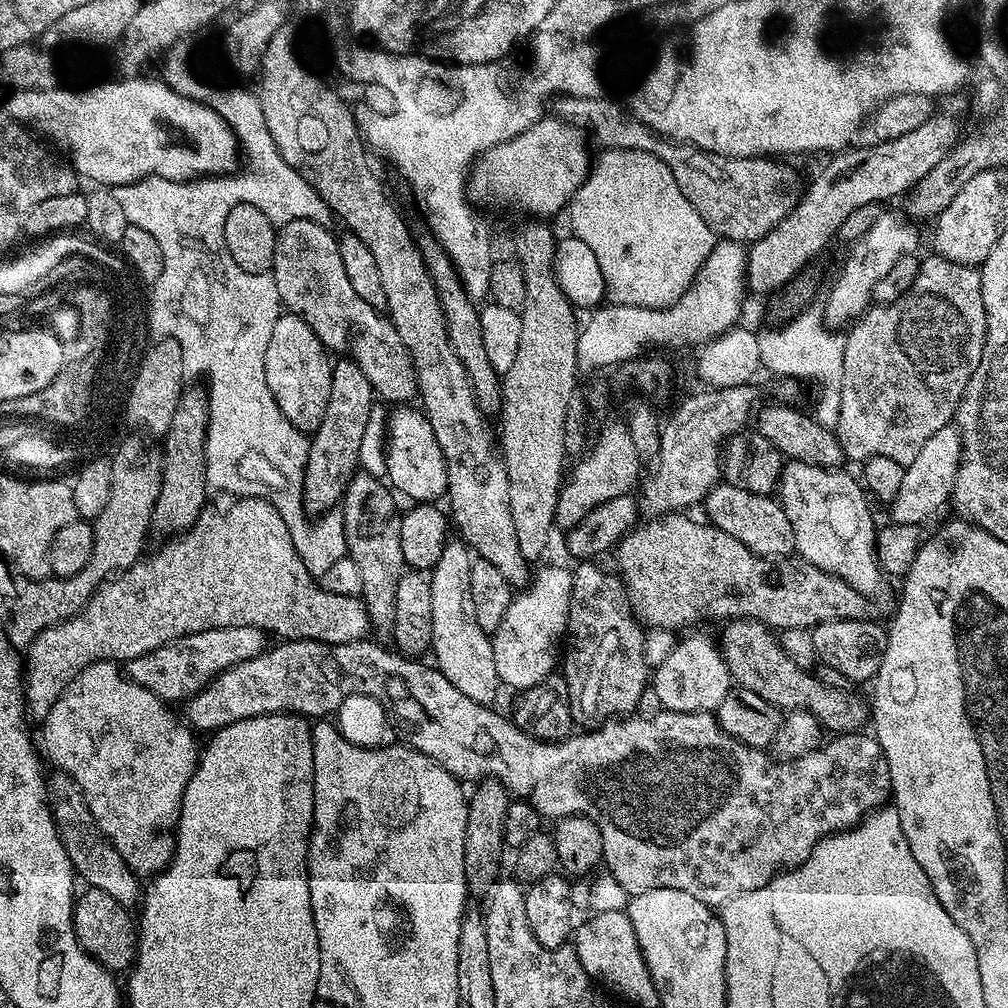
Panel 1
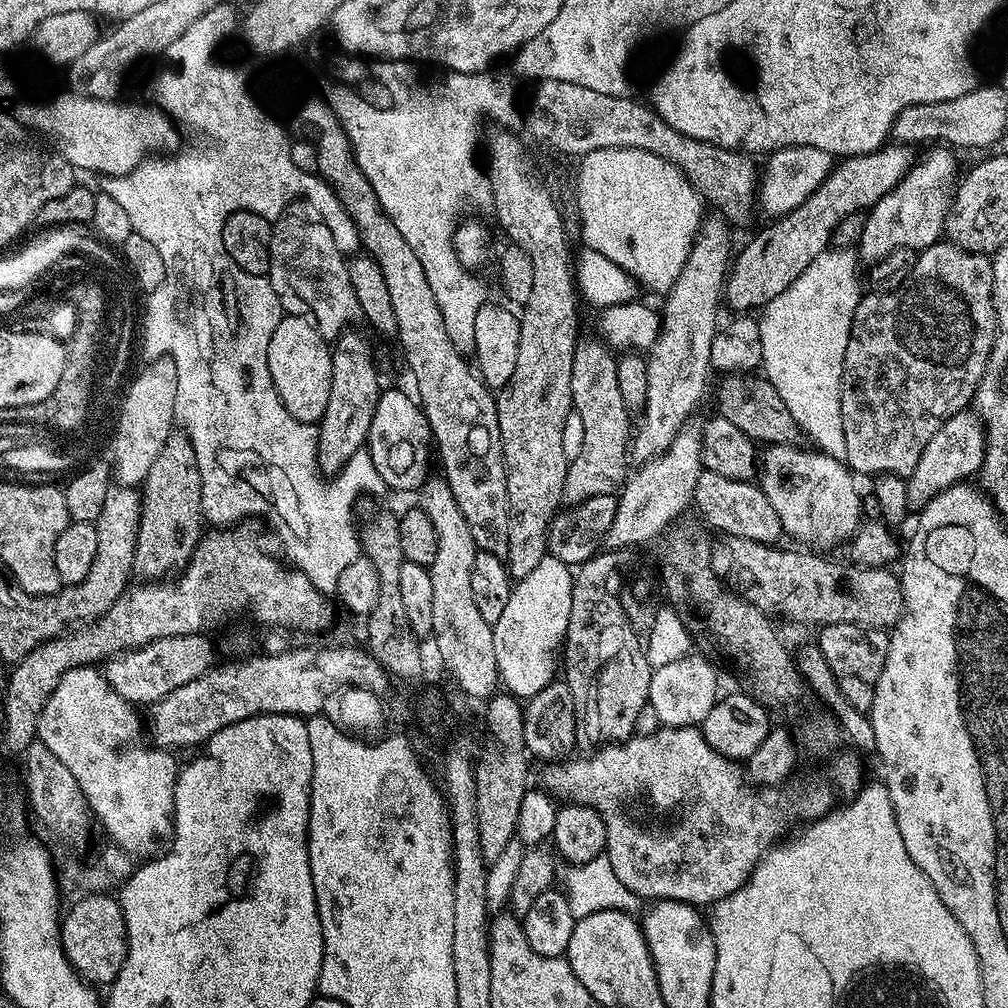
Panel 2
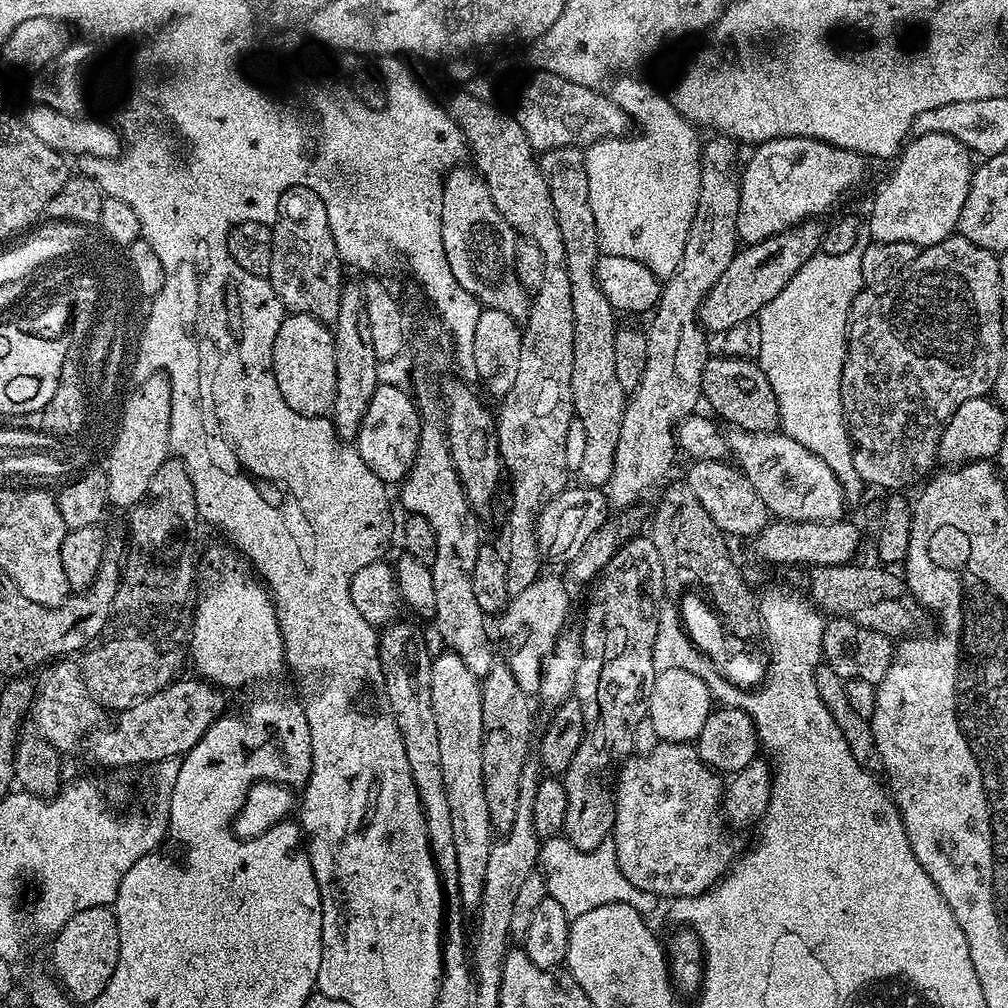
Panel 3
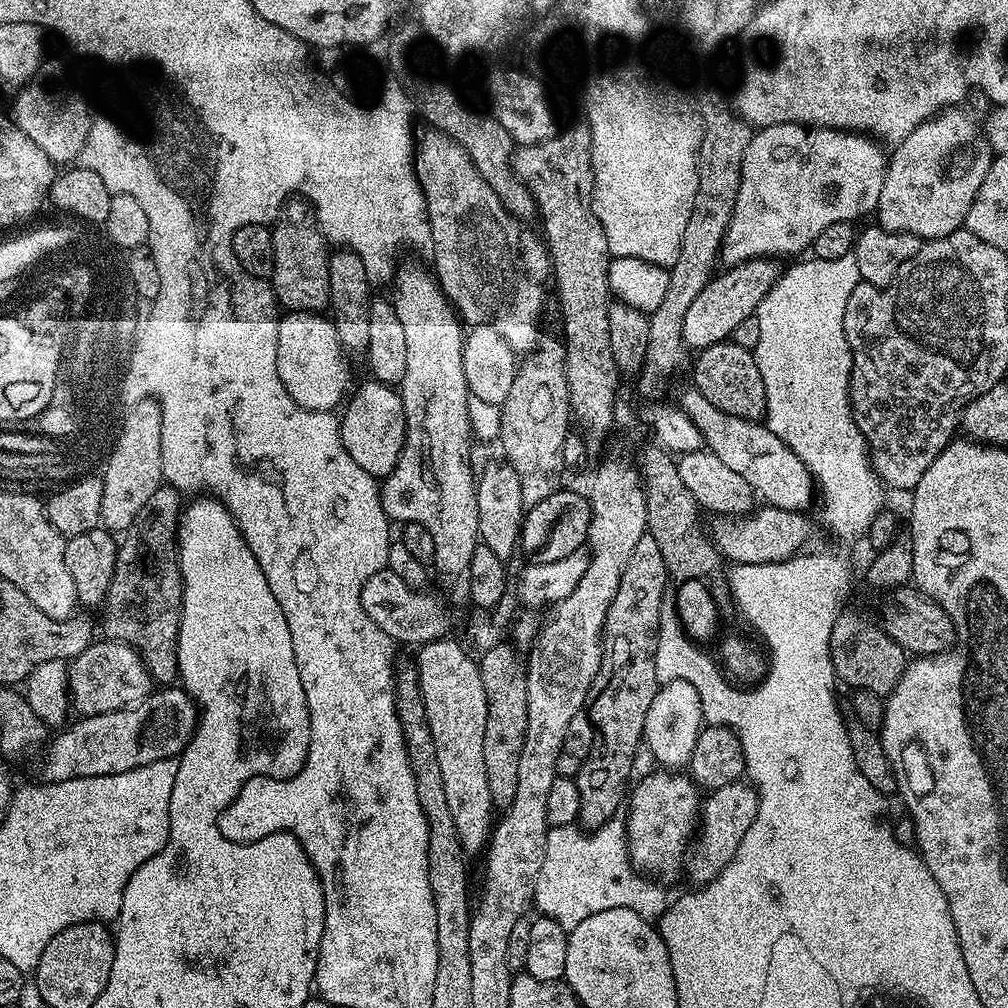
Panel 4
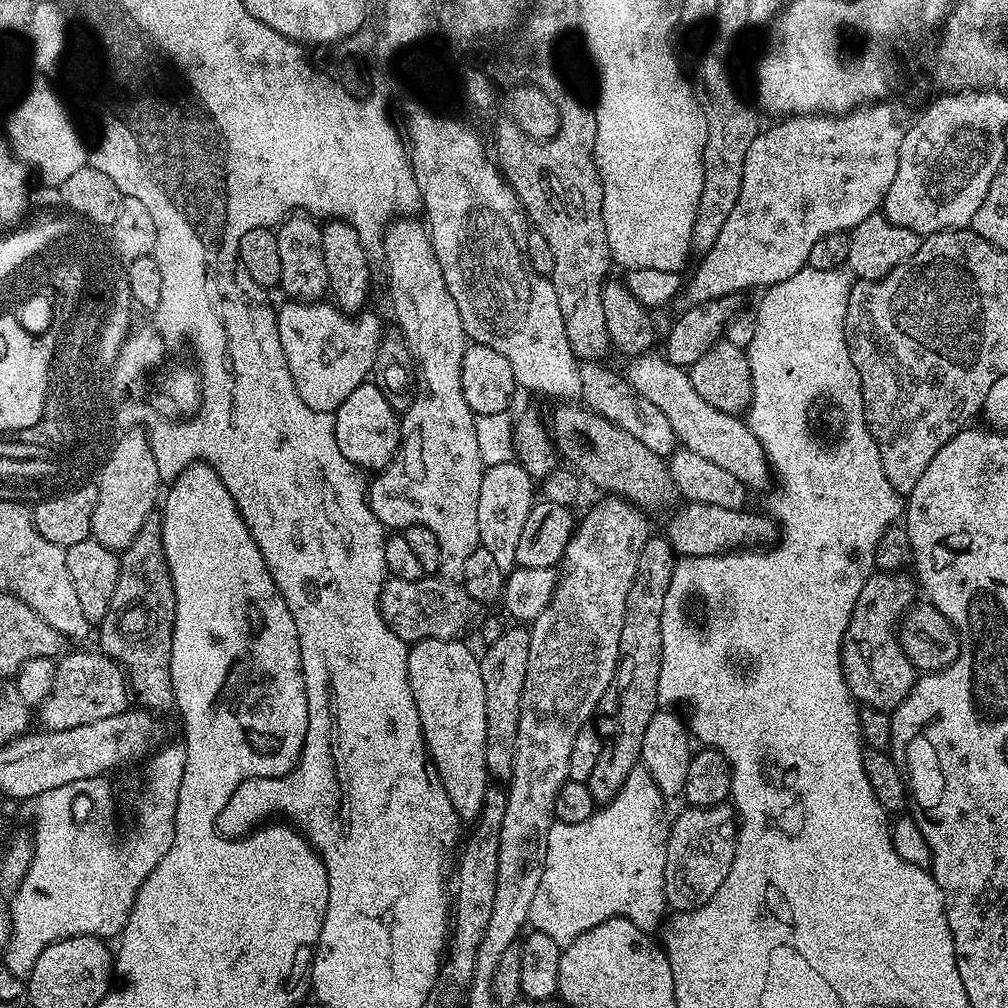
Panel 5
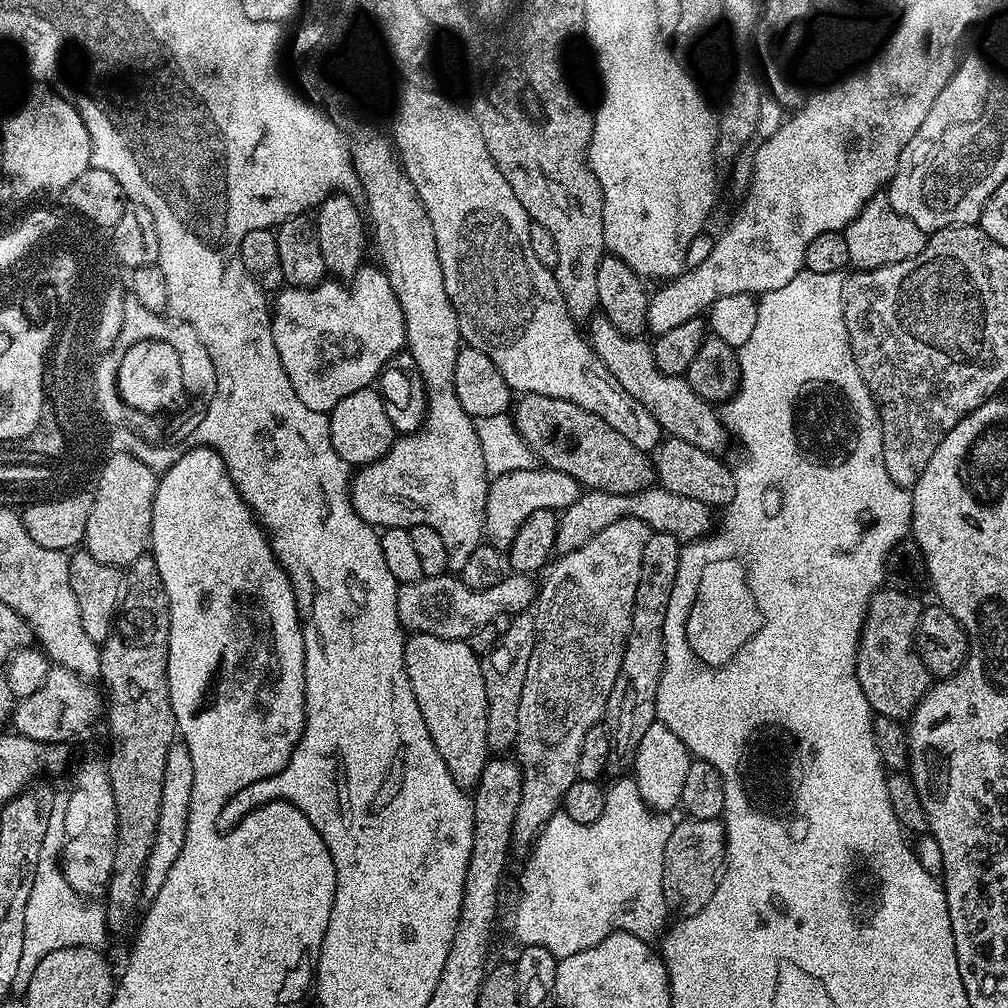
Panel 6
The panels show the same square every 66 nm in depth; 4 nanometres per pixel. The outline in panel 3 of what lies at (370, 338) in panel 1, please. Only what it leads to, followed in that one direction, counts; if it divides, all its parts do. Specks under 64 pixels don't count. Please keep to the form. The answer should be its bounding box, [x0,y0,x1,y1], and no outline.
[266,200,345,325]

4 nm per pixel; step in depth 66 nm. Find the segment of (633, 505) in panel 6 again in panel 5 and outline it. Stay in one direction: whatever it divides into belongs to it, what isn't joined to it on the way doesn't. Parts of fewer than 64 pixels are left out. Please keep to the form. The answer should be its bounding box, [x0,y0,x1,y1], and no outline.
[666,502,778,557]

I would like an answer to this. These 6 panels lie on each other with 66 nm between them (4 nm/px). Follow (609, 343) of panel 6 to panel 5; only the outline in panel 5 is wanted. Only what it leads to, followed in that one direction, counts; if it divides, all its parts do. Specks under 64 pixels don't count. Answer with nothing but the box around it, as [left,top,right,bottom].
[626,351,770,489]

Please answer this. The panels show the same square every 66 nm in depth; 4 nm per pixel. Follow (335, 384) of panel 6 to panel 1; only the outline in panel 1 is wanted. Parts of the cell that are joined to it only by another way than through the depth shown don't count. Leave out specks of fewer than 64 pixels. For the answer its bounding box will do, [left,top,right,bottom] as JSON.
[266,318,330,434]

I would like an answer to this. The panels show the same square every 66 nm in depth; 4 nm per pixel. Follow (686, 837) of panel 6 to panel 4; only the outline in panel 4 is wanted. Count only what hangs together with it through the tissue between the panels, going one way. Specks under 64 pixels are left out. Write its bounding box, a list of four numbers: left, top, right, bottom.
[686,782,759,885]

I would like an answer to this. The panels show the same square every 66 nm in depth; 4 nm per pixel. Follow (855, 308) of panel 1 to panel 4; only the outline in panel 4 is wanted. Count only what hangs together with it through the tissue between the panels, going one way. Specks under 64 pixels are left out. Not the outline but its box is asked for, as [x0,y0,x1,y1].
[874,110,994,241]

